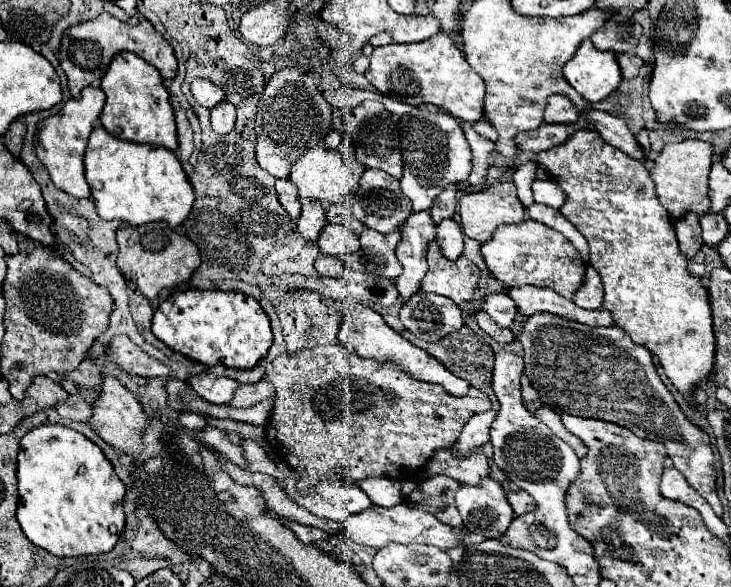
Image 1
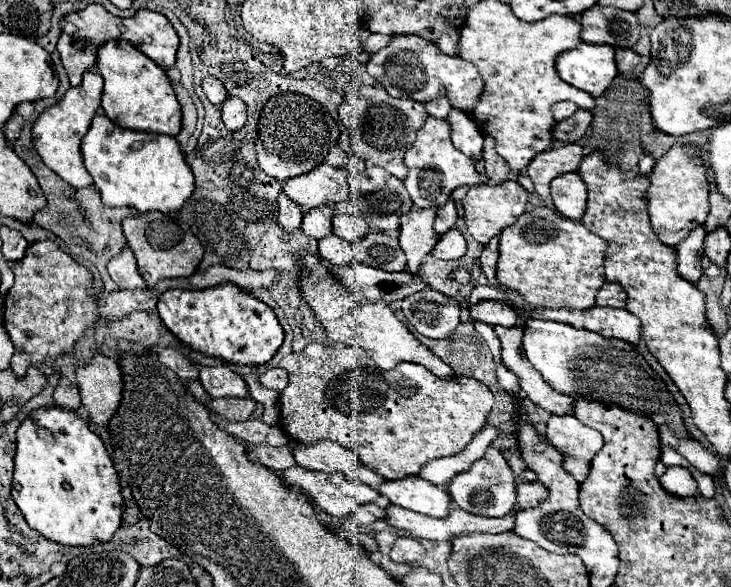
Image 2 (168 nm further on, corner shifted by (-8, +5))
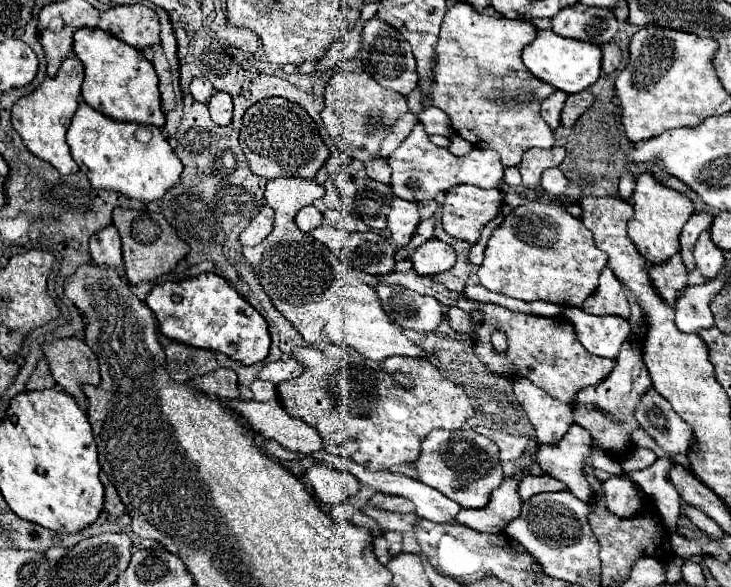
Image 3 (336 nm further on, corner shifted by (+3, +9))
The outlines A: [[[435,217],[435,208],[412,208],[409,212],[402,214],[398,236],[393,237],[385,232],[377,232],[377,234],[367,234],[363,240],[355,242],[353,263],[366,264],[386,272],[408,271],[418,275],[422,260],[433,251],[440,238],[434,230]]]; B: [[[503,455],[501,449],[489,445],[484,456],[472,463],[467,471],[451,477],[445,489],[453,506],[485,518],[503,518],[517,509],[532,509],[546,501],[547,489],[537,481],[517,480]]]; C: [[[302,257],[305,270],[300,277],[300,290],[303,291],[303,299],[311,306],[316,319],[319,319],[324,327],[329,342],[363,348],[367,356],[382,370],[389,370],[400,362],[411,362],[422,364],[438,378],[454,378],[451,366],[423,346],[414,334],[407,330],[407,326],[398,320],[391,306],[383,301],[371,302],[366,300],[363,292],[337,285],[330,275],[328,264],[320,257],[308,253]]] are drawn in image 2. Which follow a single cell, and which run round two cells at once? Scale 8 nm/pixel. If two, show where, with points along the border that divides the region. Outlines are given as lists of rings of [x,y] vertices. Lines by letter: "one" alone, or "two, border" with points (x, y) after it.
A: two, border (398, 236), (398, 244), (405, 256), (406, 270)
B: two, border (517, 480), (515, 483), (517, 508)
C: one

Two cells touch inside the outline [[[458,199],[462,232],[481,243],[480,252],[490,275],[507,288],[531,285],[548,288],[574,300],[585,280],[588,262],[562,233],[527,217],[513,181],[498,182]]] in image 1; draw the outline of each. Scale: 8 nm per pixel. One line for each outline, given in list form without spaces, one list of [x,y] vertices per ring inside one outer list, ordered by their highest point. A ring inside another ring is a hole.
[[[503,181],[488,186],[482,191],[463,193],[458,199],[457,210],[461,216],[462,232],[481,244],[491,239],[491,234],[499,225],[522,223],[527,217],[526,208],[519,201],[513,181]]]
[[[528,217],[522,223],[496,227],[491,239],[481,244],[480,252],[490,275],[507,288],[523,285],[548,288],[569,300],[574,300],[575,293],[578,293],[588,266],[588,262],[584,261],[567,237]]]

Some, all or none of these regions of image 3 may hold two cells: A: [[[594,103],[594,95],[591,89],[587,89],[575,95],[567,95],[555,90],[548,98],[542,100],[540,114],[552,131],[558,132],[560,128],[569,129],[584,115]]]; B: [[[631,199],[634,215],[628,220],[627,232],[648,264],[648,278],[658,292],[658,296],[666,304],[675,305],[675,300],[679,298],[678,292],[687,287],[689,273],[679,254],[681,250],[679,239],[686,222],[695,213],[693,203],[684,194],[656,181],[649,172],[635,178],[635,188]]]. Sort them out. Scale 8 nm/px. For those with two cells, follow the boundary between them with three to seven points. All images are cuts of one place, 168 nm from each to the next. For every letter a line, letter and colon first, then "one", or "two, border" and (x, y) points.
A: two, border (567, 95), (560, 113), (561, 127)
B: two, border (678, 254), (675, 253), (663, 263), (648, 265)

